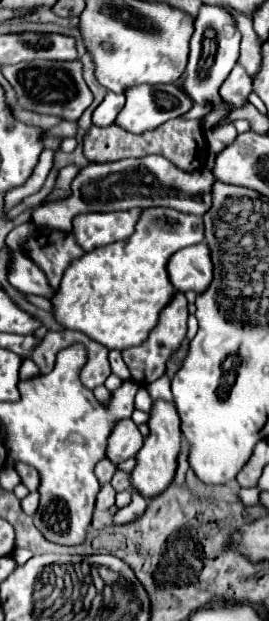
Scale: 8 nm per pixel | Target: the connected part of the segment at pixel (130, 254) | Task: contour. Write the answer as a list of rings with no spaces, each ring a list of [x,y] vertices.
[[[165,207],[143,209],[141,217],[137,219],[135,233],[127,241],[123,241],[123,249],[121,249],[121,243],[111,243],[105,247],[97,247],[69,263],[69,267],[63,273],[59,291],[51,297],[55,321],[65,329],[85,333],[89,339],[105,345],[107,349],[123,351],[127,347],[143,343],[149,331],[155,327],[159,311],[169,303],[175,291],[165,271],[169,257],[175,251],[201,243],[201,241],[203,241],[201,217],[191,215],[191,213],[181,213],[177,209],[165,209]]]

